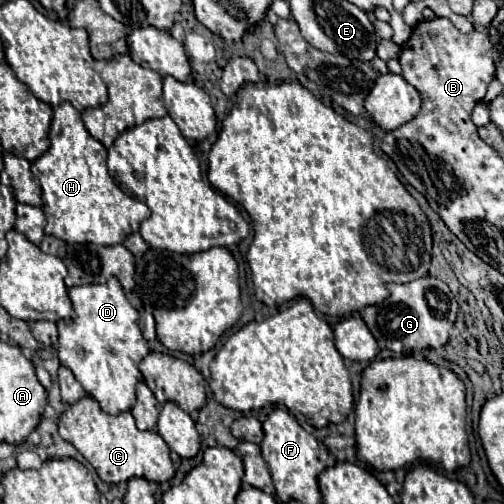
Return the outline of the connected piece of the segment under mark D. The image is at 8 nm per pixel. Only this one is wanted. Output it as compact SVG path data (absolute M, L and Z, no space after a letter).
M115 277L99 285L71 287L69 297L75 309L75 317L57 323L57 353L61 365L71 369L75 379L91 397L99 401L103 411L109 415L129 411L135 405L135 385L143 379L137 363L150 352L137 325L137 309L127 301L123 287L119 281L115 281Z

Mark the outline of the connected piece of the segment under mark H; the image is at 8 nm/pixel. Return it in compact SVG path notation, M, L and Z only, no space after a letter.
M63 101L53 111L51 147L43 157L31 163L31 171L43 189L43 213L47 217L45 233L63 239L65 243L97 243L117 245L125 237L139 231L143 219L151 215L147 205L125 191L113 181L107 171L107 149L89 135L81 121L81 113Z

